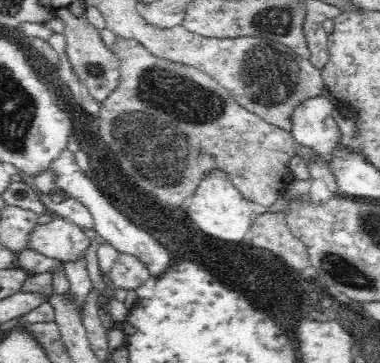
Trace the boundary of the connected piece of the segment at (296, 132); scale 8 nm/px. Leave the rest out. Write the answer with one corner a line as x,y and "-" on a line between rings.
322,94
308,97
290,111
292,114
288,120
292,123
290,134
293,141
329,162
343,137
333,117
334,106

